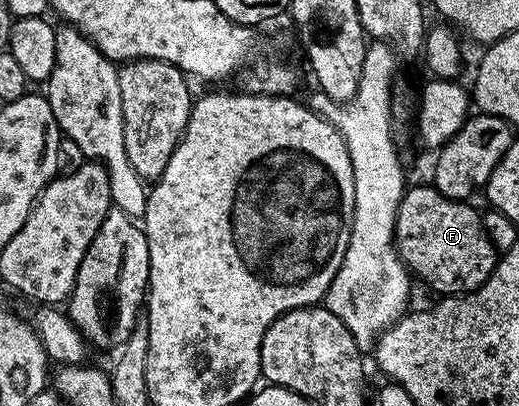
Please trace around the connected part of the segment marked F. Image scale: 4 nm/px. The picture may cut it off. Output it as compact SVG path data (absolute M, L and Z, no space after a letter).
M435 185L416 186L405 189L404 198L396 213L396 252L400 261L413 275L424 278L428 286L433 286L444 296L463 296L476 290L492 274L498 261L498 251L490 244L484 231L481 215L464 200L447 198L436 190Z

